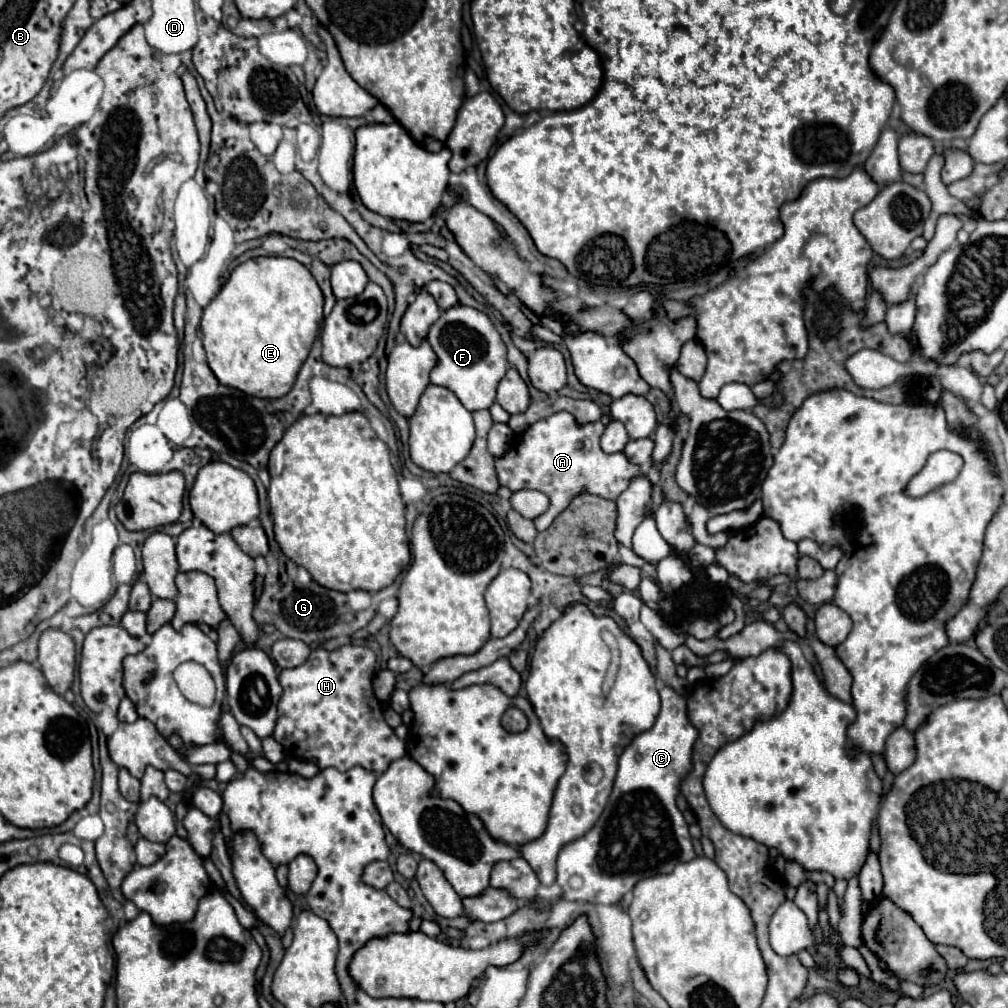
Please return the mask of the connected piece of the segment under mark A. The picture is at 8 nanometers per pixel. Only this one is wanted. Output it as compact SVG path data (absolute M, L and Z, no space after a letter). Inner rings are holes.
M559 411L535 421L519 435L517 443L513 443L505 455L495 459L501 485L509 487L511 491L535 489L549 497L549 509L541 517L533 519L539 531L545 531L577 493L589 491L605 499L617 499L629 487L633 477L643 475L641 467L633 465L623 453L605 453L599 447L599 437L603 431L605 425L601 421L579 425L571 413Z

